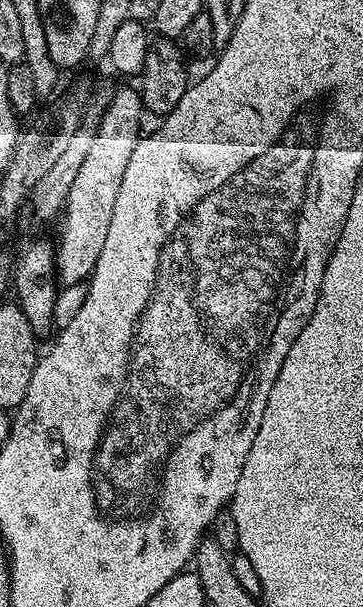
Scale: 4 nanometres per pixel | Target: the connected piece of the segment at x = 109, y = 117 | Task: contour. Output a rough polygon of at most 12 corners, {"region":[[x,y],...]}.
{"region":[[119,87],[68,190],[63,285],[89,281],[140,139],[141,95]]}

